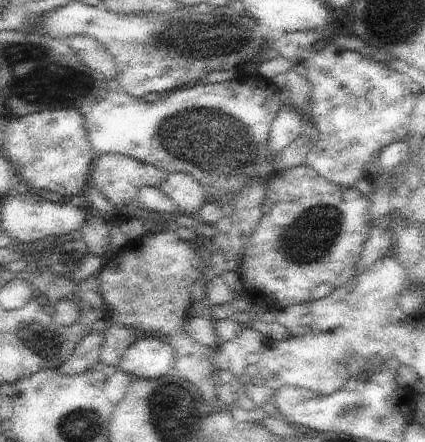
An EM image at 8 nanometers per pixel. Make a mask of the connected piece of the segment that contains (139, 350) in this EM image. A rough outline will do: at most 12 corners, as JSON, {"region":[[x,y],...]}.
{"region":[[143,336],[118,368],[132,377],[170,375],[171,342]]}

